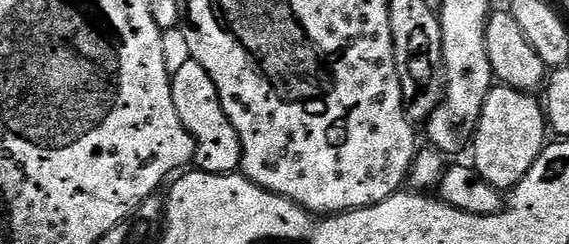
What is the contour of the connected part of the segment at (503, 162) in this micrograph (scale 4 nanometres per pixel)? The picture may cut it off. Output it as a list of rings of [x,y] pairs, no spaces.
[[[501,83],[495,84],[484,99],[484,107],[480,111],[478,120],[478,130],[474,133],[472,142],[474,169],[480,171],[480,175],[484,175],[484,179],[488,179],[488,183],[492,183],[492,187],[503,191],[513,190],[514,186],[519,185],[524,179],[524,175],[528,175],[532,163],[536,163],[536,159],[542,154],[542,150],[546,148],[547,144],[548,126],[543,102],[539,98],[537,101],[534,95],[527,90],[514,89],[510,85]]]

